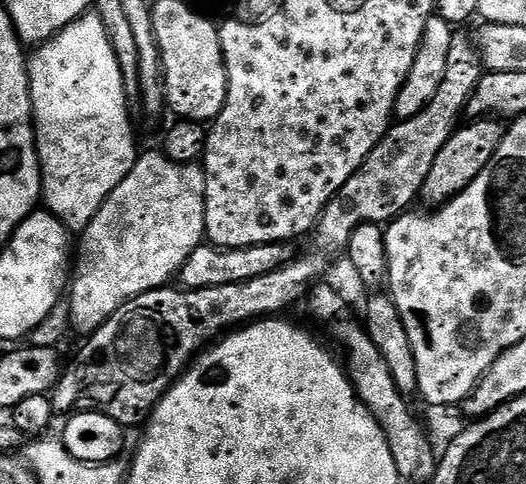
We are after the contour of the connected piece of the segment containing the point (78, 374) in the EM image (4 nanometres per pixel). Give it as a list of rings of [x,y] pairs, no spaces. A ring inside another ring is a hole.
[[[464,30],[453,31],[450,54],[446,57],[446,75],[442,77],[442,82],[438,86],[438,94],[434,94],[434,98],[430,98],[428,105],[418,110],[414,118],[406,118],[393,123],[378,142],[378,146],[374,146],[374,150],[362,162],[359,170],[352,175],[350,182],[346,182],[346,186],[342,186],[342,190],[338,190],[338,194],[330,198],[330,202],[324,208],[323,216],[310,233],[310,239],[307,241],[309,242],[308,252],[301,251],[289,264],[250,281],[210,286],[204,289],[165,286],[150,290],[141,296],[135,296],[133,300],[123,304],[97,332],[91,333],[85,339],[88,341],[85,342],[84,349],[73,358],[72,365],[69,368],[67,365],[61,371],[60,381],[50,393],[53,413],[97,412],[106,414],[106,418],[114,418],[114,422],[122,426],[143,425],[155,410],[156,403],[170,391],[172,385],[184,375],[192,361],[205,348],[237,326],[287,313],[284,311],[291,304],[298,303],[300,299],[303,301],[306,289],[316,282],[311,282],[311,280],[318,279],[331,266],[332,259],[339,252],[340,255],[347,253],[350,234],[354,234],[354,230],[358,230],[360,224],[387,225],[397,216],[409,211],[415,205],[412,203],[417,203],[422,186],[426,182],[426,174],[430,174],[430,166],[434,166],[434,158],[438,158],[438,150],[446,146],[448,139],[460,127],[470,98],[485,71],[481,49],[477,45],[476,48],[472,45],[471,38],[464,33]],[[160,336],[164,339],[164,356],[160,356]]]

